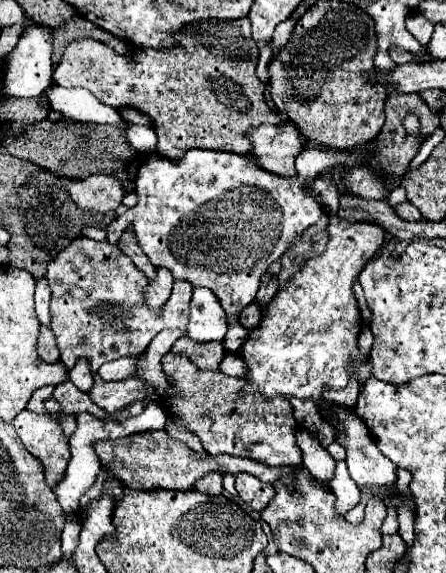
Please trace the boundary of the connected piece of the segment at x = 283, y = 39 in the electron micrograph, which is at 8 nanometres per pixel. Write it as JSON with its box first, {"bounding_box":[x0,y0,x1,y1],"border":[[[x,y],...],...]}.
{"bounding_box":[271,17,297,57],"border":[[[289,17],[283,23],[279,23],[279,27],[273,33],[273,41],[271,41],[273,43],[273,57],[277,57],[279,51],[283,49],[283,45],[291,39],[291,33],[293,33],[295,25],[297,25],[297,19],[293,19],[293,17]]]}

